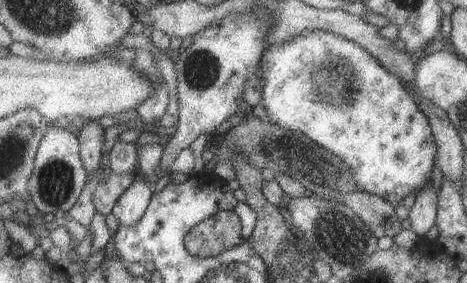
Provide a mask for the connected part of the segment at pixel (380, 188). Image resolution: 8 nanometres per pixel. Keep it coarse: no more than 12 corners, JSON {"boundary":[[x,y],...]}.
{"boundary":[[322,29],[268,45],[260,103],[397,206],[430,123],[398,77]]}

